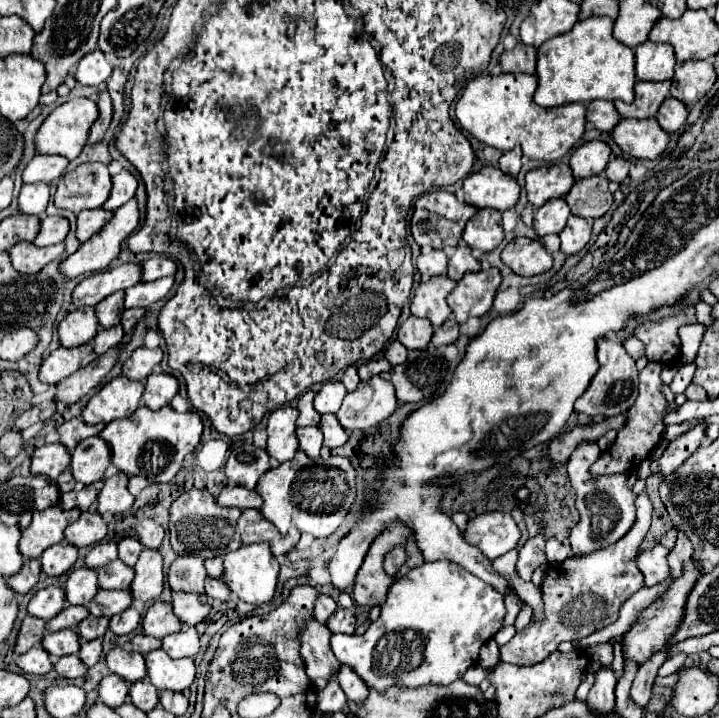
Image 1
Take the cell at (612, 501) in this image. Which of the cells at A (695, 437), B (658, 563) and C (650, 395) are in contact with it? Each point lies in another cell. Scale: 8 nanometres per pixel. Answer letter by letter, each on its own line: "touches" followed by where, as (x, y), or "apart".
A: apart
B: apart
C: touches (608, 473)

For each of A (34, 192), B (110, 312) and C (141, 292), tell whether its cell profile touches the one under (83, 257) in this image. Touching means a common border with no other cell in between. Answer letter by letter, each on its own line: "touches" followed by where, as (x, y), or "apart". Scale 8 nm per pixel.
A: apart
B: apart
C: apart

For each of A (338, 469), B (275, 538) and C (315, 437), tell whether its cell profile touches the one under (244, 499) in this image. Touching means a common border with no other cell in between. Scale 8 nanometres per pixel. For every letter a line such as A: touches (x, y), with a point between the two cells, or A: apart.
A: touches (259, 497)
B: touches (250, 508)
C: apart

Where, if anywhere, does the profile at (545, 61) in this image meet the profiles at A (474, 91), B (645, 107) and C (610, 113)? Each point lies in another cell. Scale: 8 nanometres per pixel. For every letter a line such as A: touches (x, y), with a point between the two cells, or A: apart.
A: touches (556, 105)
B: touches (633, 95)
C: touches (601, 99)

